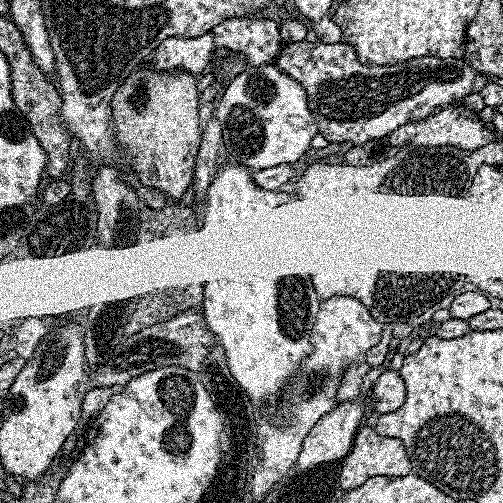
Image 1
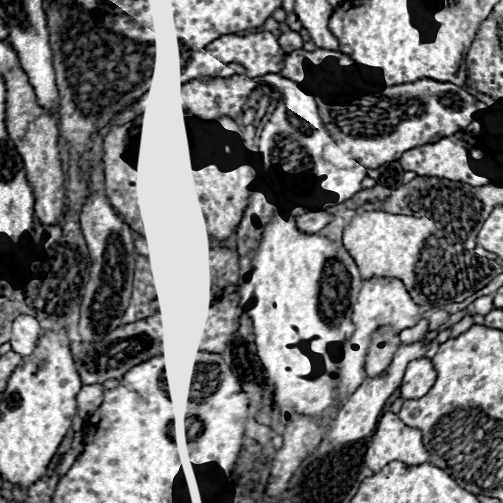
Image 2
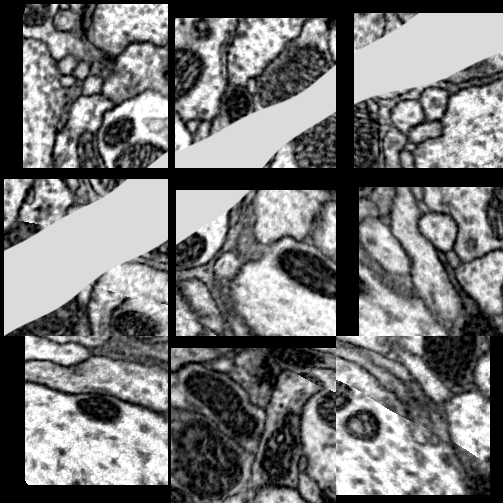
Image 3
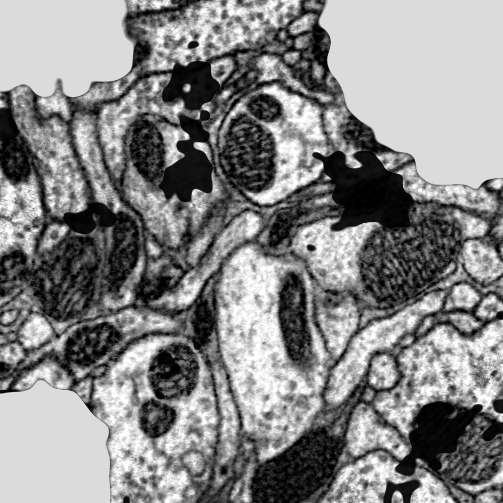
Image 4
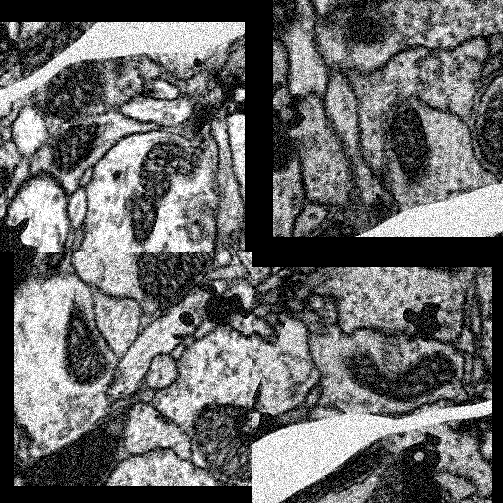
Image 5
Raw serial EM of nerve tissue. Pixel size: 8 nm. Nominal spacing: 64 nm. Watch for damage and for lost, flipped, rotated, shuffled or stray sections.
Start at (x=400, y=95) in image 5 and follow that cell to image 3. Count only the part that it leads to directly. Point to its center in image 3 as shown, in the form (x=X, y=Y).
(x=46, y=205)

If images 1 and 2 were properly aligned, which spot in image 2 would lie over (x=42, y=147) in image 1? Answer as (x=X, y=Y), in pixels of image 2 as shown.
(x=33, y=181)

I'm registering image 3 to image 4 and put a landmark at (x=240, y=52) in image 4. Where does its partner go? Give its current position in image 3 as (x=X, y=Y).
(x=61, y=129)

